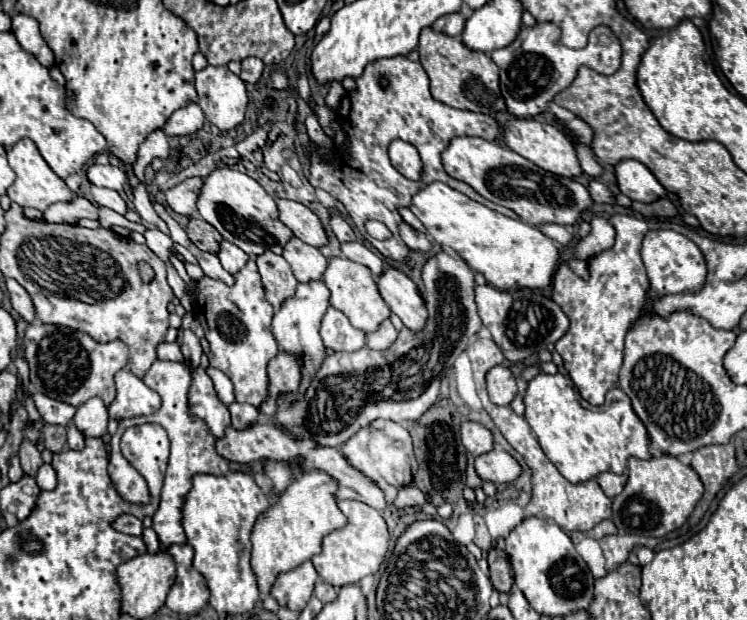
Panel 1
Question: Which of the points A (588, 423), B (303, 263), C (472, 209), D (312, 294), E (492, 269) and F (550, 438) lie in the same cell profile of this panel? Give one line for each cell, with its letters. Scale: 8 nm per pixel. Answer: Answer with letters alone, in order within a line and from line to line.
A F
B
C E
D

